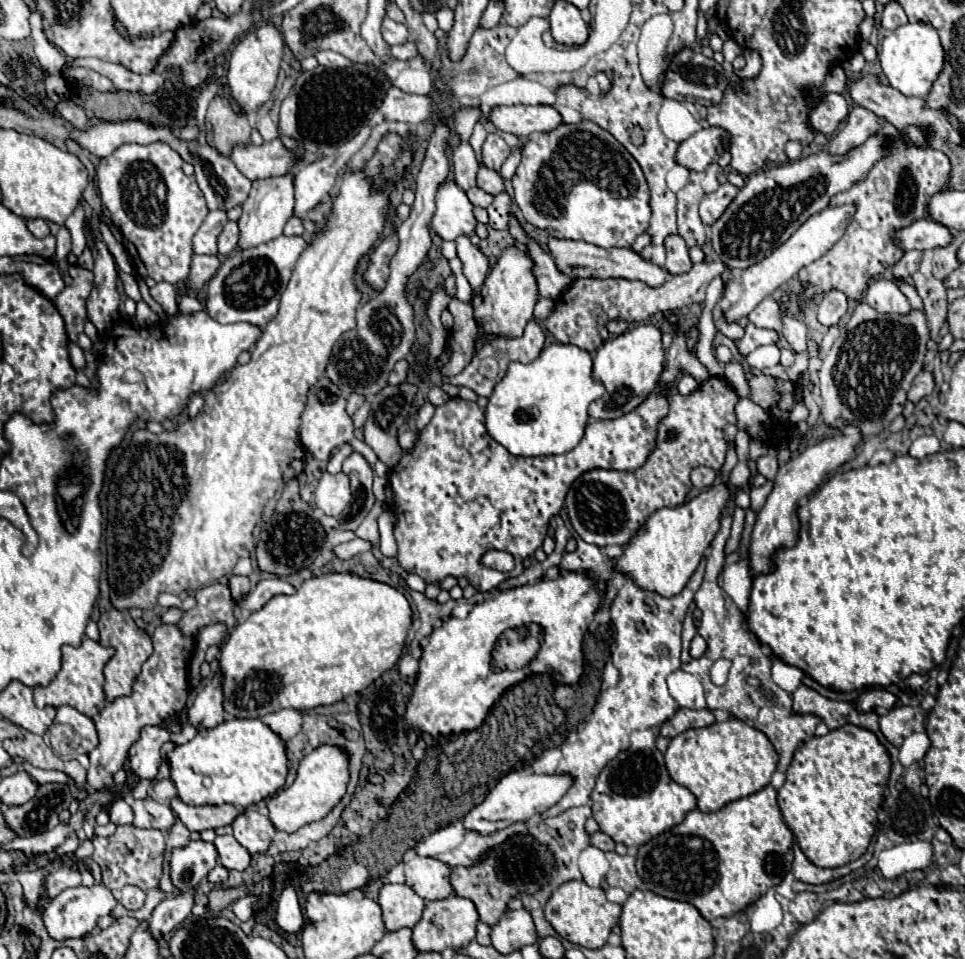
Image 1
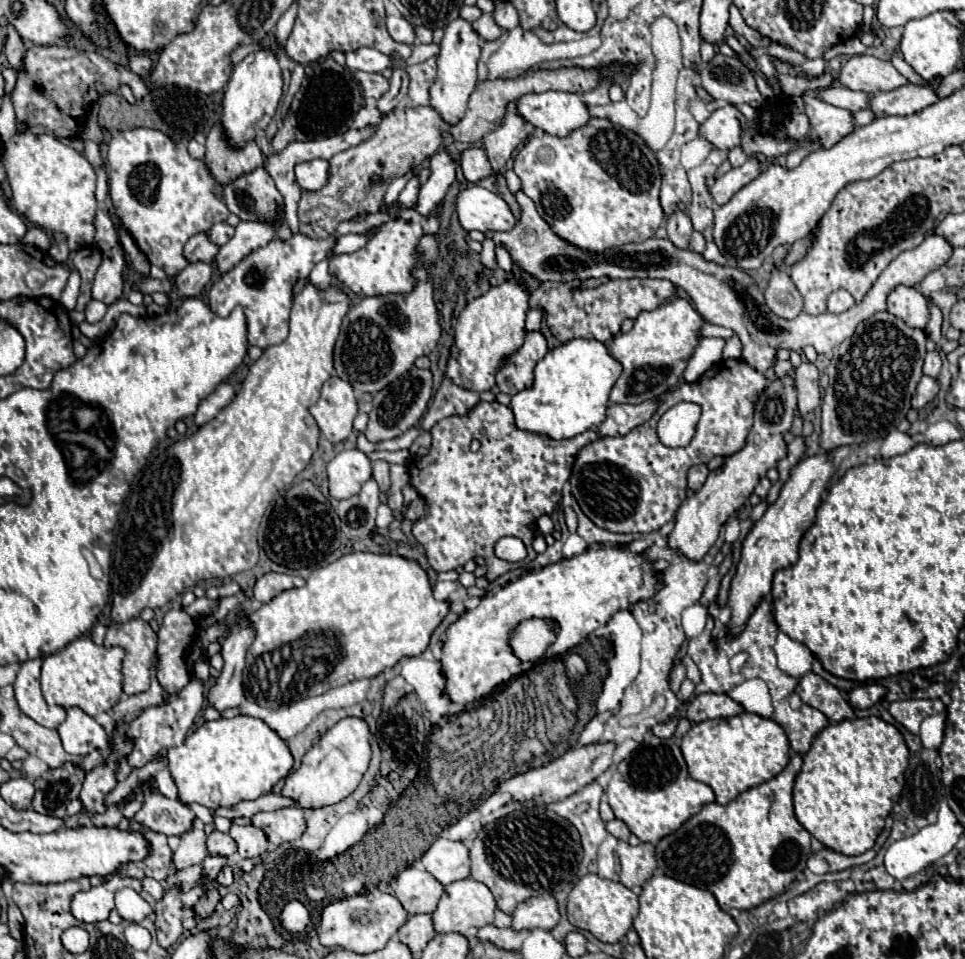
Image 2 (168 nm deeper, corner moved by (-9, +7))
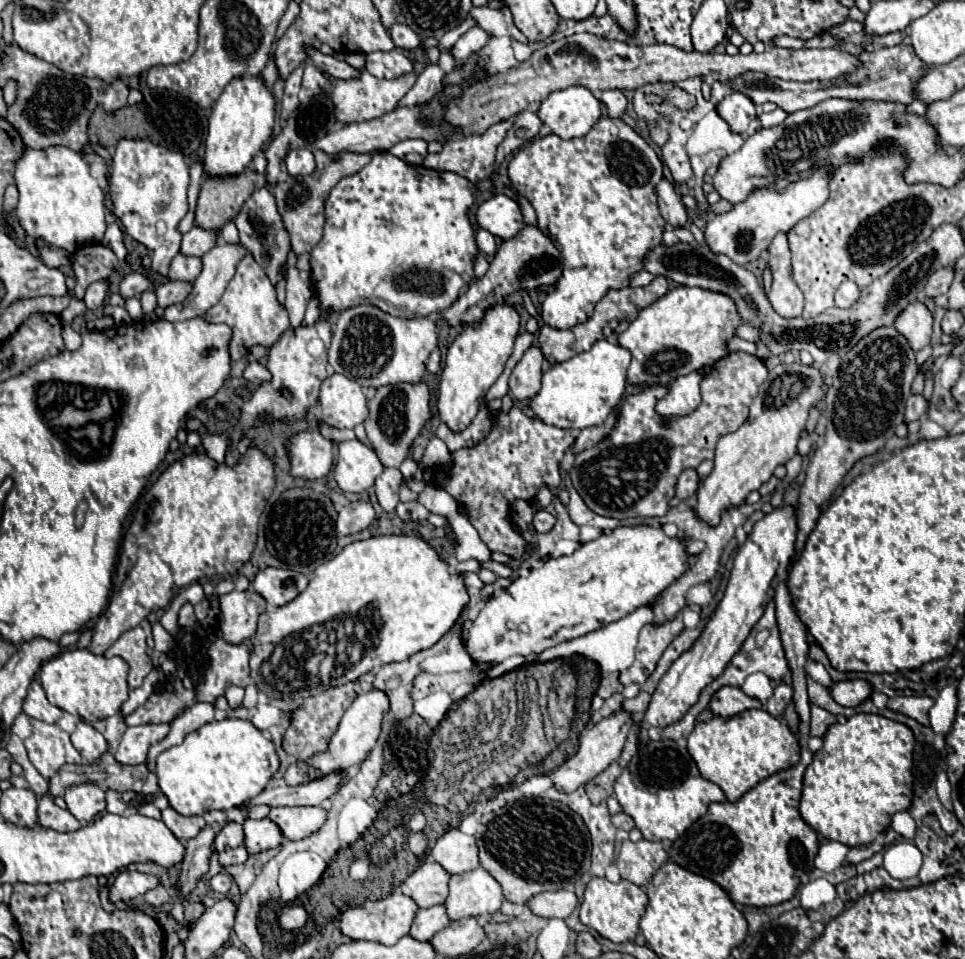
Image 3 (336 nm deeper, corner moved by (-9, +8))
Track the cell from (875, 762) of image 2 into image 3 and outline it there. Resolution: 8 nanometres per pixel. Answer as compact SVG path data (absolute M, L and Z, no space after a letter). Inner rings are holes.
M855 714L845 722L835 722L823 736L823 746L813 754L813 762L803 776L803 794L799 812L801 818L823 838L845 846L871 844L891 824L891 816L907 810L911 804L911 766L913 766L913 732L899 722L879 714Z

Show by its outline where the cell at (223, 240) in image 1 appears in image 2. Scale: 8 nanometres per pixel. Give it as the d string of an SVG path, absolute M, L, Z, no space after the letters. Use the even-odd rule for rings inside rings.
M215 223L215 225L207 231L207 237L209 237L209 241L215 243L215 245L225 245L225 243L233 237L233 233L235 233L235 229L233 229L231 225L227 225L227 223Z

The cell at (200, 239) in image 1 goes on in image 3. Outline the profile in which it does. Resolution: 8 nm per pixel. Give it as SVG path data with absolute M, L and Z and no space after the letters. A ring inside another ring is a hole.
M181 252L173 258L173 264L169 268L167 278L169 280L185 280L185 282L195 282L195 278L199 276L203 268L201 258L197 256L183 256Z

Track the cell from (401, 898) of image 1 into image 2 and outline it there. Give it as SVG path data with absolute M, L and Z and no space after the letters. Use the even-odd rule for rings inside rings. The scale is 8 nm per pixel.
M409 867L393 881L395 897L411 913L433 913L443 895L443 885L423 867Z

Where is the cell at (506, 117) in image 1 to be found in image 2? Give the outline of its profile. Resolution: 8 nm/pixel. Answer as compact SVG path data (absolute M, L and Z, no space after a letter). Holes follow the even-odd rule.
M545 91L541 95L535 95L535 93L529 93L525 97L521 97L517 101L517 113L527 121L531 123L533 127L539 127L543 129L545 133L549 135L557 135L557 137L567 137L571 131L579 129L579 127L585 127L591 119L589 115L589 109L587 105L583 103L581 95L577 93L567 93L567 91Z

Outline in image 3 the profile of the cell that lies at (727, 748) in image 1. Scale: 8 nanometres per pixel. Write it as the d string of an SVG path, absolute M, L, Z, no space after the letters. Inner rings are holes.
M745 710L737 716L731 718L711 718L709 722L701 722L695 724L693 732L687 738L687 750L693 756L699 774L709 780L715 782L727 796L727 802L737 802L747 790L751 790L757 782L769 778L771 774L785 770L793 764L799 762L799 744L795 740L795 736L791 734L791 730L787 728L787 724L775 716L771 716L765 710Z

